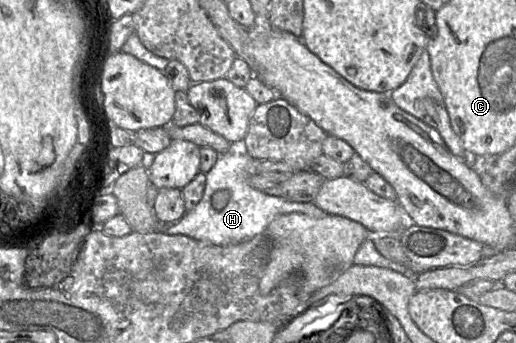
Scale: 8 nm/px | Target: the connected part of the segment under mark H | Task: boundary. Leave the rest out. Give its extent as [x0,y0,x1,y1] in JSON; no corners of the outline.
[159,140,327,245]

